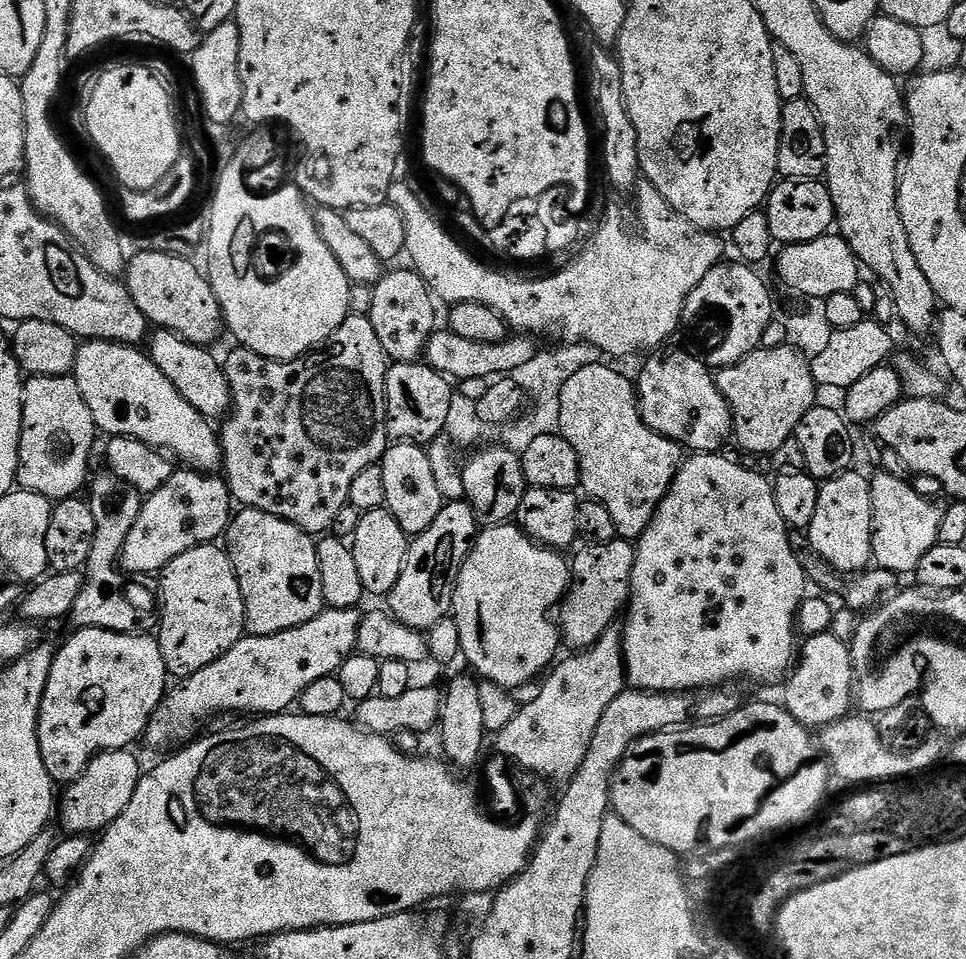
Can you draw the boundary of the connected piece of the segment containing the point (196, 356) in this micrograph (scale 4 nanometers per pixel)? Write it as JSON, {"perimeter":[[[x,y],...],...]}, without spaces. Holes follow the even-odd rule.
{"perimeter":[[[156,330],[150,336],[150,355],[152,360],[170,378],[174,390],[194,406],[209,421],[220,422],[229,415],[233,406],[232,391],[228,385],[228,379],[224,377],[221,361],[211,356],[207,347],[186,342],[181,336],[175,336],[172,332]],[[217,420],[217,421],[216,421]]]}

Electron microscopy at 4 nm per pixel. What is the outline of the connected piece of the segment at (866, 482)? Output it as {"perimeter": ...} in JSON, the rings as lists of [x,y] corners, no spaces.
{"perimeter":[[[849,470],[833,480],[823,481],[818,494],[818,510],[814,510],[814,522],[810,522],[806,536],[813,550],[828,563],[829,569],[840,574],[865,571],[873,563],[872,485],[869,477]]]}

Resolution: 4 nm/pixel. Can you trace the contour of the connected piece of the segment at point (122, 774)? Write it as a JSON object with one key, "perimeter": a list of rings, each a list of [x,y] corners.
{"perimeter":[[[119,748],[113,752],[99,752],[94,759],[88,764],[88,768],[84,771],[73,784],[67,785],[63,789],[64,801],[58,804],[58,820],[64,823],[64,832],[68,834],[95,834],[103,833],[104,829],[111,826],[122,814],[122,810],[126,810],[126,806],[130,806],[130,798],[134,798],[134,790],[138,786],[142,775],[142,767],[136,761],[136,756],[132,750],[128,748]]]}

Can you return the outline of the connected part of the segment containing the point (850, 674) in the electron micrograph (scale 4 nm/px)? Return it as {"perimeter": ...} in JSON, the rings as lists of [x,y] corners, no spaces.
{"perimeter":[[[831,630],[807,637],[803,641],[798,652],[798,666],[791,669],[787,680],[783,707],[809,730],[820,730],[827,725],[836,724],[853,711],[856,671],[852,669],[852,650],[849,645],[838,642]]]}

